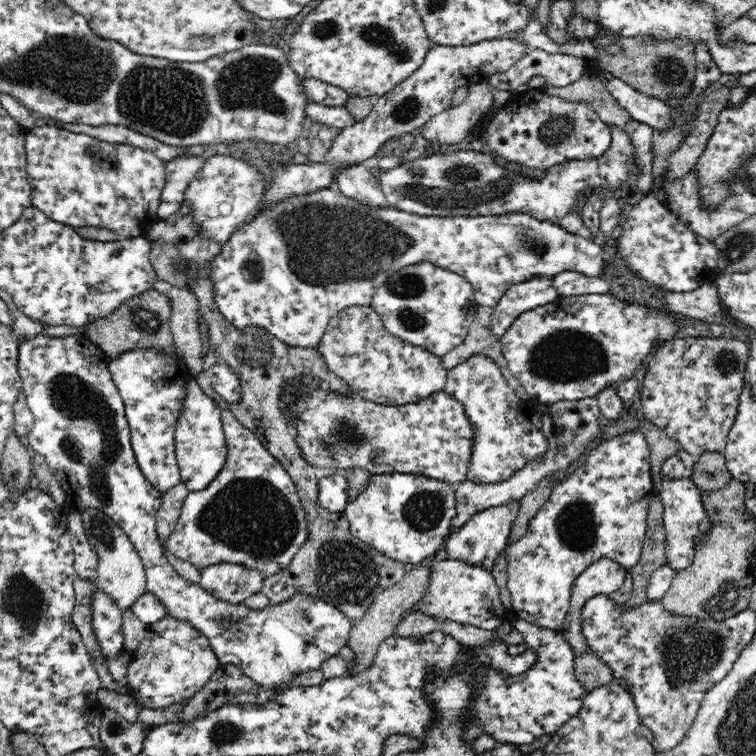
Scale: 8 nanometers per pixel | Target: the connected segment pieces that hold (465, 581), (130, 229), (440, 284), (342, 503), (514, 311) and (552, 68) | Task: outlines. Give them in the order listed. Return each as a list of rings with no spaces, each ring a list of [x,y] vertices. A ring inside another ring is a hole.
[[[450,559],[429,564],[431,567],[429,583],[425,595],[416,604],[415,610],[442,622],[449,620],[494,632],[506,621],[500,593],[498,593],[498,587],[490,570],[486,570],[483,566]]]
[[[48,125],[27,130],[25,149],[32,207],[41,210],[54,222],[75,229],[86,225],[100,227],[116,232],[121,239],[129,239],[144,237],[147,228],[161,220],[157,210],[167,178],[165,163],[152,151],[101,141],[87,134]]]
[[[430,262],[406,266],[390,276],[378,288],[370,305],[380,315],[384,329],[390,335],[438,357],[464,342],[478,308],[473,287],[462,276]]]
[[[341,472],[319,479],[318,503],[330,512],[344,514],[348,502],[349,486]]]
[[[537,277],[529,282],[512,286],[504,297],[500,298],[500,302],[493,307],[490,333],[499,339],[519,318],[520,314],[559,299],[558,292],[552,287],[550,277]]]
[[[531,48],[529,53],[512,65],[506,72],[496,73],[486,80],[498,88],[512,92],[534,76],[544,78],[552,86],[568,86],[572,79],[584,71],[584,61],[566,54],[547,54],[544,50]]]

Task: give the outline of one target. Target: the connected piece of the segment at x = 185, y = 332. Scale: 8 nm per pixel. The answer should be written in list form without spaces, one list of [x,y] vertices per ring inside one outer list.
[[[157,279],[153,289],[162,292],[171,303],[170,331],[177,348],[177,356],[187,371],[197,375],[204,371],[203,342],[198,325],[199,303],[193,288],[175,288],[164,280]]]

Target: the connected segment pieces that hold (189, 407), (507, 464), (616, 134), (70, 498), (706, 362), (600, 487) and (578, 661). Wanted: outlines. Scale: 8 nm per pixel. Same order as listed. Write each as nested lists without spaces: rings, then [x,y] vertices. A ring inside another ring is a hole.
[[[196,379],[186,384],[186,398],[174,431],[174,446],[181,482],[189,491],[201,491],[219,475],[227,457],[227,442],[221,421],[222,410],[206,396]]]
[[[476,354],[452,367],[452,370],[447,370],[443,392],[462,404],[473,426],[468,481],[484,484],[504,482],[516,471],[522,470],[528,462],[546,454],[548,439],[540,429],[540,412],[532,410],[528,413],[522,400],[507,383],[501,368],[491,358]]]
[[[611,125],[612,144],[608,152],[600,158],[592,160],[568,160],[562,164],[552,166],[541,178],[528,178],[521,175],[518,170],[503,168],[496,164],[491,152],[478,152],[470,150],[458,150],[456,152],[440,152],[382,170],[380,167],[371,169],[372,174],[380,183],[380,188],[388,201],[388,207],[411,212],[422,216],[471,216],[499,215],[506,213],[528,213],[528,215],[550,222],[558,222],[570,211],[578,211],[582,215],[582,222],[592,235],[596,236],[599,230],[599,210],[603,200],[612,196],[621,182],[624,182],[631,174],[635,174],[634,154],[631,138],[623,128]]]
[[[41,333],[35,338],[17,342],[18,370],[23,394],[34,415],[34,422],[27,436],[29,448],[44,456],[54,478],[65,492],[69,509],[102,510],[124,530],[142,559],[147,591],[160,599],[170,617],[187,622],[206,635],[222,666],[236,665],[256,684],[270,687],[280,694],[288,689],[288,681],[300,673],[320,669],[325,660],[338,655],[339,650],[347,646],[352,620],[330,602],[309,594],[294,594],[284,604],[269,604],[262,610],[253,610],[241,604],[234,606],[230,602],[224,602],[212,596],[202,585],[188,582],[164,555],[155,521],[163,501],[163,493],[146,479],[134,456],[125,403],[108,367],[110,357],[85,334],[50,339],[48,335]]]
[[[676,337],[664,342],[646,359],[642,373],[642,410],[644,417],[654,423],[682,449],[697,458],[703,452],[724,452],[728,436],[738,414],[738,404],[744,388],[744,372],[750,356],[749,343],[736,338]]]
[[[632,430],[632,432],[626,432],[626,434],[618,434],[618,436],[614,436],[614,438],[595,443],[583,459],[554,486],[548,502],[545,502],[544,506],[536,512],[536,516],[528,522],[528,532],[524,534],[524,537],[510,543],[505,550],[505,554],[507,554],[507,587],[509,588],[508,592],[510,592],[510,598],[512,600],[510,610],[514,612],[513,616],[521,618],[526,622],[531,622],[536,626],[541,626],[542,628],[558,630],[564,624],[566,615],[571,607],[570,590],[572,590],[574,580],[576,580],[588,566],[592,565],[592,562],[596,562],[596,560],[600,560],[600,558],[609,558],[628,571],[634,568],[634,566],[638,564],[640,556],[642,556],[642,547],[644,540],[646,540],[646,532],[648,530],[647,518],[652,492],[651,452],[649,451],[649,444],[639,430]]]
[[[596,653],[576,655],[574,658],[575,677],[587,690],[594,690],[613,680],[612,669]]]

